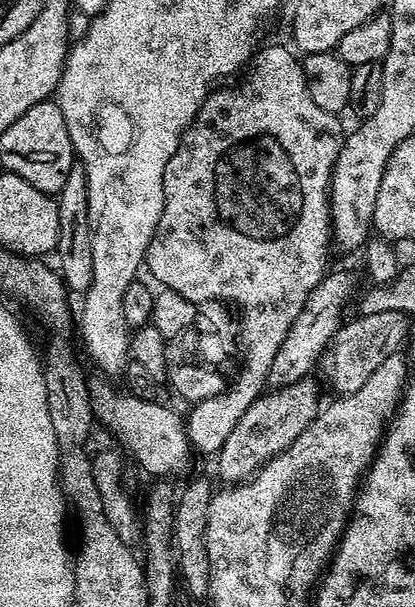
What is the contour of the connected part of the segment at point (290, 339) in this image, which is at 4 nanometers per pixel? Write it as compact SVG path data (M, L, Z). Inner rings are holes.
M328 270L323 280L309 293L309 301L297 313L297 321L289 325L289 333L285 333L285 341L281 341L281 349L277 349L277 357L273 357L273 365L267 374L267 387L278 389L288 387L297 381L308 378L311 370L316 370L317 364L322 360L324 351L331 345L331 338L338 333L345 322L343 310L347 302L356 294L355 279L347 271Z

